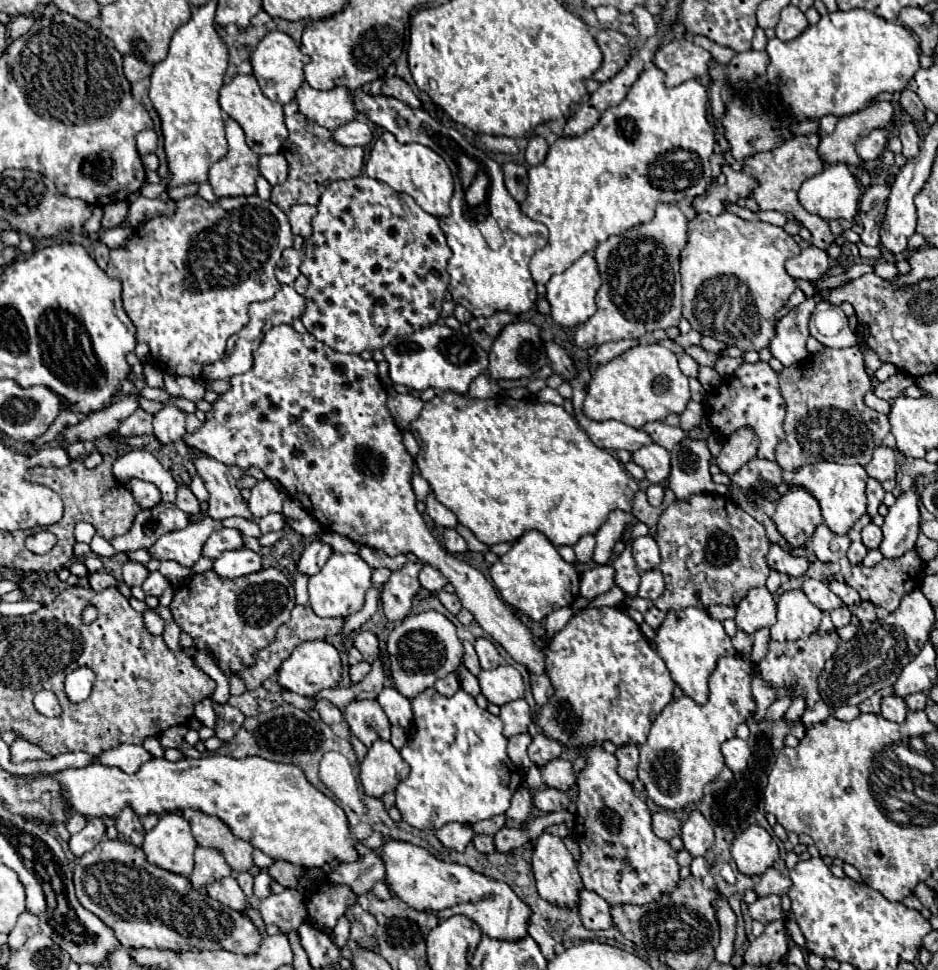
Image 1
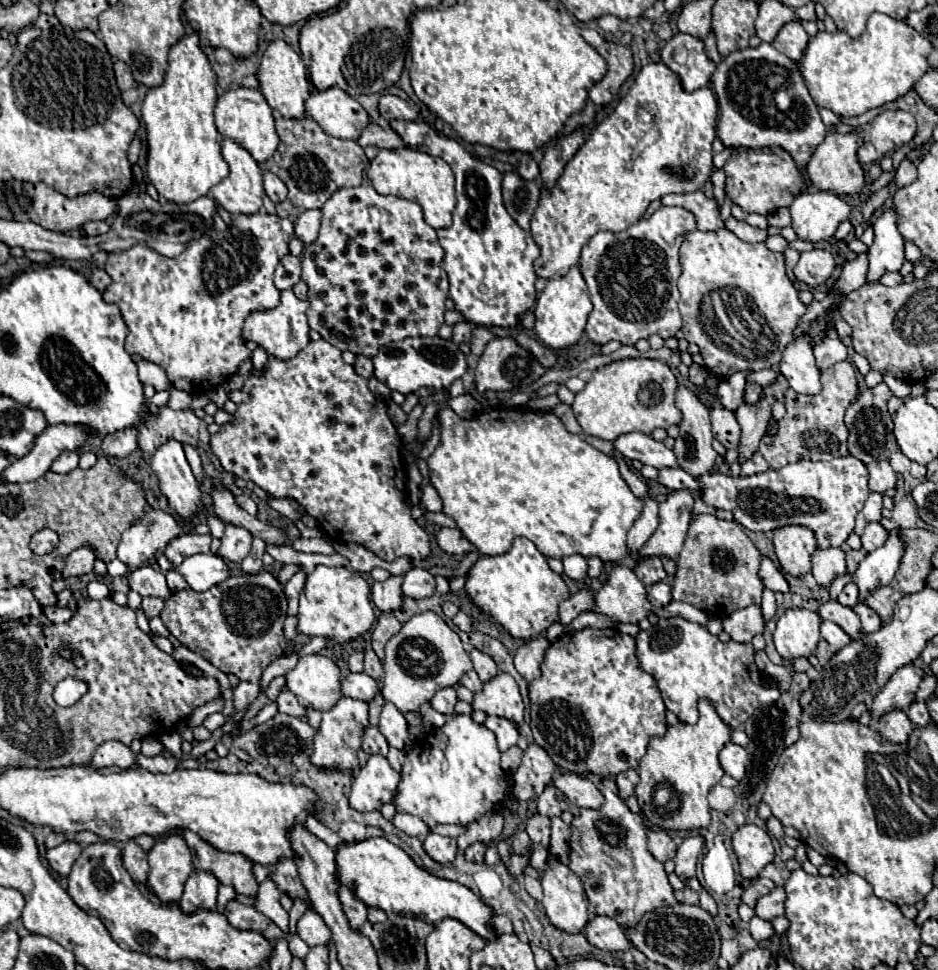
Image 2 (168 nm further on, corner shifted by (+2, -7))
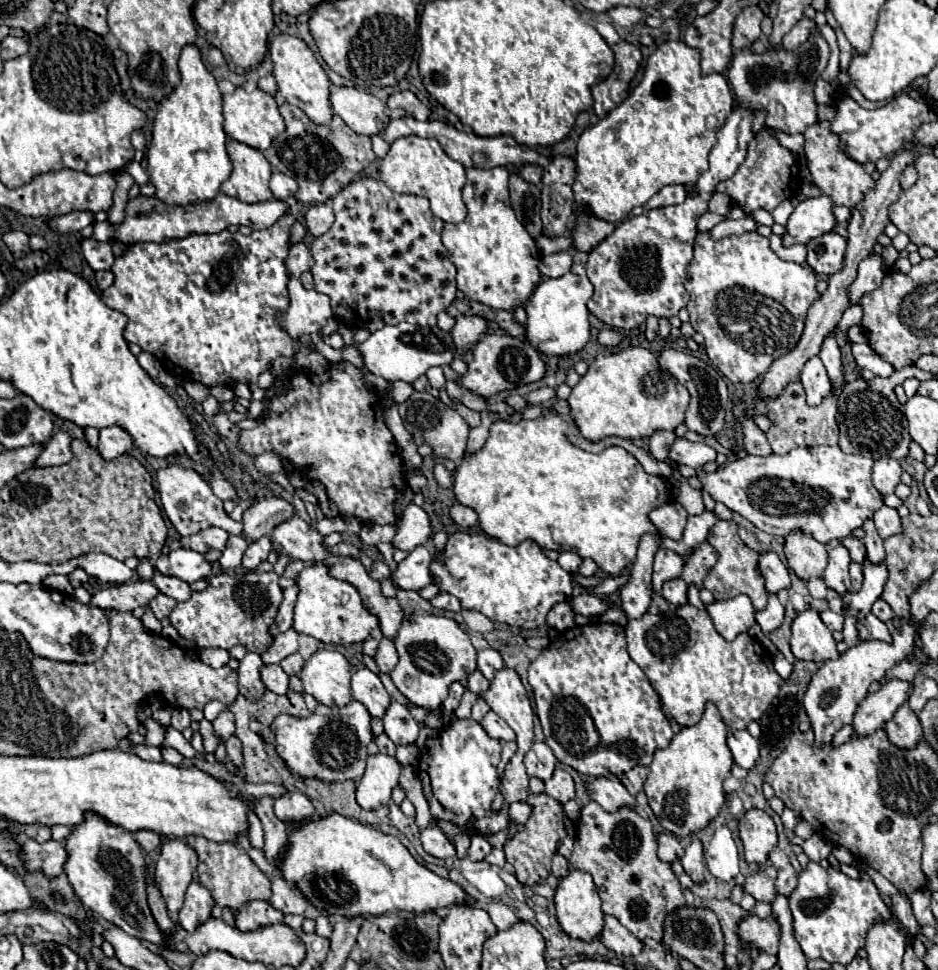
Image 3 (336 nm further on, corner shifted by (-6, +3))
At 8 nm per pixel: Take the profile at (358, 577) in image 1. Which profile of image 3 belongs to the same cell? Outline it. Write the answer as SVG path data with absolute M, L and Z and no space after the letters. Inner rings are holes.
M308 566L298 578L298 598L294 604L294 624L292 628L298 634L306 634L330 644L360 644L364 642L372 630L378 628L378 620L362 606L362 598L358 590L342 580L330 578L326 566Z

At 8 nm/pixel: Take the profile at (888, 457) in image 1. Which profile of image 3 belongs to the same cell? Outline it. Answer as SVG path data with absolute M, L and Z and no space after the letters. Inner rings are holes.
M894 458L876 460L874 472L872 472L872 484L882 496L892 494L894 488L900 484L900 474L902 474L902 468L900 468L898 460L894 460Z

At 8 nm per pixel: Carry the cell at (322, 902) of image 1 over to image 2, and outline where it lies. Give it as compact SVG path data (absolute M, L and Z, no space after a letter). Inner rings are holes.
M310 908L296 924L296 932L298 936L312 948L318 944L328 944L332 940L332 930L326 926L324 918Z

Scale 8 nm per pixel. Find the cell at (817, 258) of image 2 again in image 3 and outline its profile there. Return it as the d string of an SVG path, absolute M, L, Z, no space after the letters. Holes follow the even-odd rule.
M838 232L822 234L808 244L808 264L816 274L832 276L844 268L846 238Z

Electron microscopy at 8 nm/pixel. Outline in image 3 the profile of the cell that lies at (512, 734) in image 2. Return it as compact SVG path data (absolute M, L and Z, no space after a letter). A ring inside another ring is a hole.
M492 710L482 718L480 726L482 726L482 728L486 730L486 734L488 734L490 738L494 738L494 740L504 742L504 740L514 740L514 738L516 738L514 730L512 730L498 714L494 714Z

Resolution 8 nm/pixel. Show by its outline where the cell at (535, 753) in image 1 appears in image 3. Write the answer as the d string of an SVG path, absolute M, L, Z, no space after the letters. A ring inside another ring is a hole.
M534 742L530 752L524 758L524 766L526 766L528 776L536 776L542 782L546 782L550 778L550 774L556 768L556 762L558 760L556 760L552 748L544 742Z

